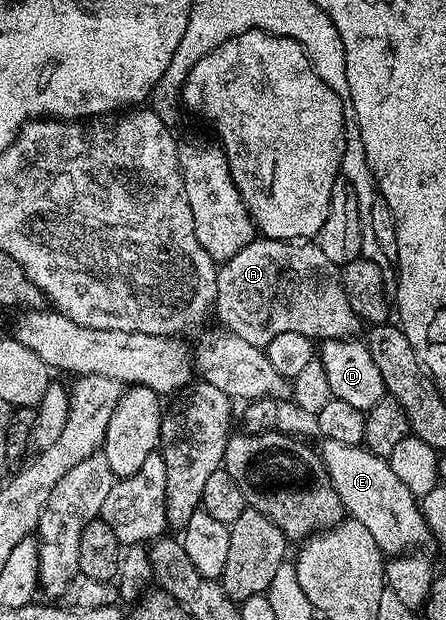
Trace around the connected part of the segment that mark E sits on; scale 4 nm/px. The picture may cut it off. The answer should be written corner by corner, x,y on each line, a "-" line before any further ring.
326,440
322,445
323,467
327,469
327,475
337,492
337,496
341,496
344,511
361,524
365,524
365,528
369,528
369,532
373,532
373,540
377,540
377,544
384,555
398,556
412,548
422,547
419,545
426,538
429,538
429,531
427,522
423,518
420,503
417,501
415,494
409,492
409,488
405,488
405,484
401,484
401,480
397,480
390,461
377,456
364,445
341,444
337,440

